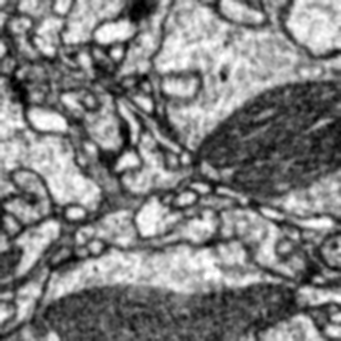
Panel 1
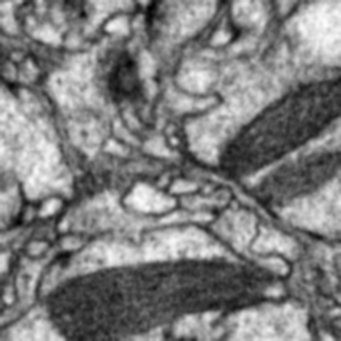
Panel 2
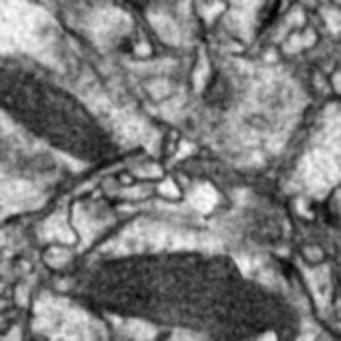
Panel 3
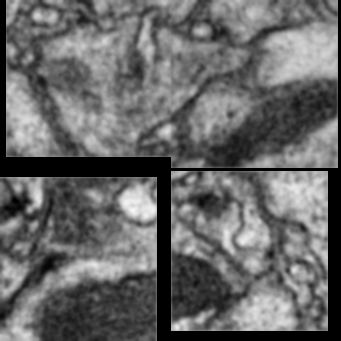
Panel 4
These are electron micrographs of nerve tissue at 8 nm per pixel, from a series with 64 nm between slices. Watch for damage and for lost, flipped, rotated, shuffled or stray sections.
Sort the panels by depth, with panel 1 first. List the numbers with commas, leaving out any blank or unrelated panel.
1, 2, 3, 4

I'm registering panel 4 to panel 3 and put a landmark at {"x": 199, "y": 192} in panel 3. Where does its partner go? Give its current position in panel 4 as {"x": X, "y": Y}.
{"x": 135, "y": 199}

